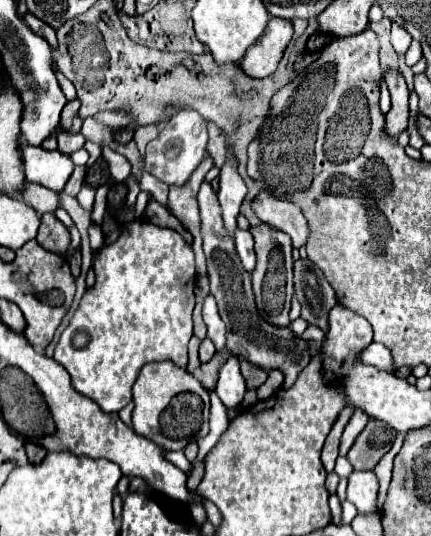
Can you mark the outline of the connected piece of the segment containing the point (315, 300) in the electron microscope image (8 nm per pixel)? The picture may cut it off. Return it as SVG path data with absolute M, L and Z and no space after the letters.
M308 259L294 263L294 291L302 305L302 319L328 331L328 313L338 299L324 273Z

